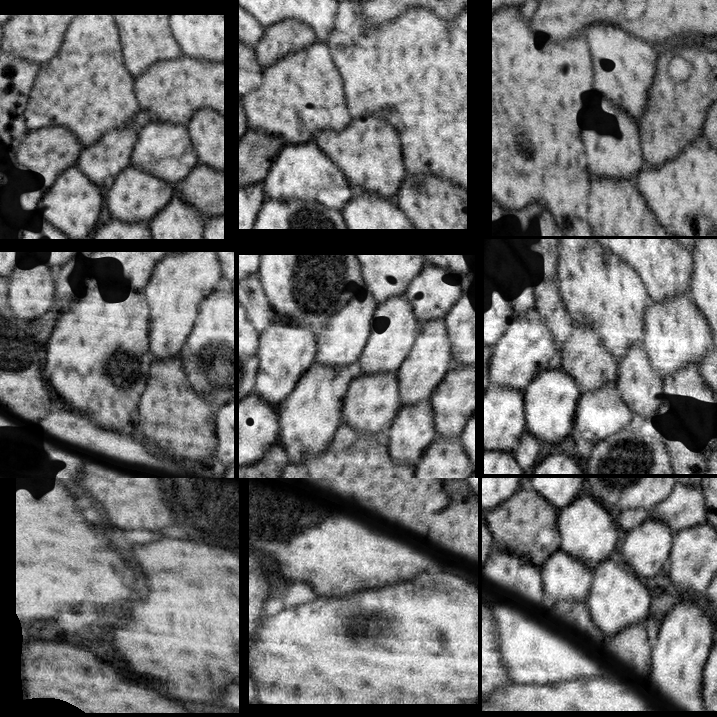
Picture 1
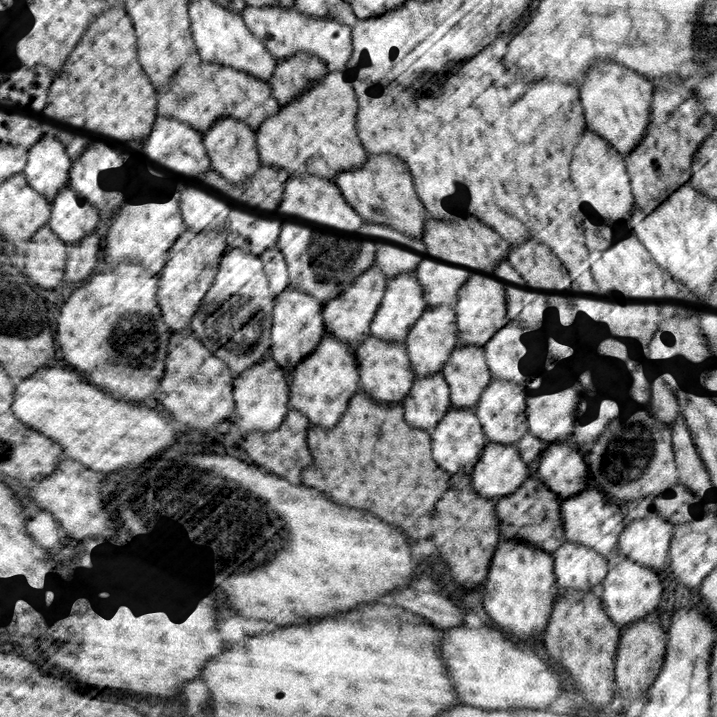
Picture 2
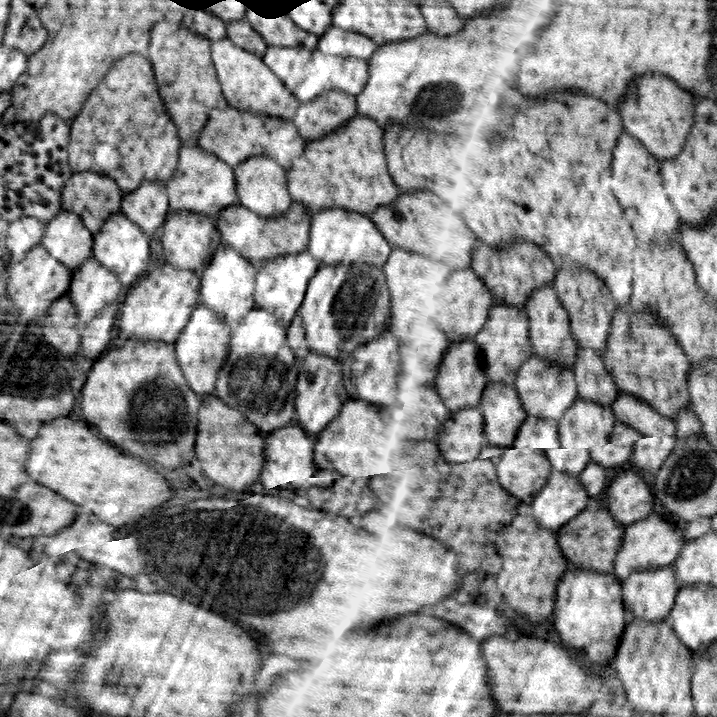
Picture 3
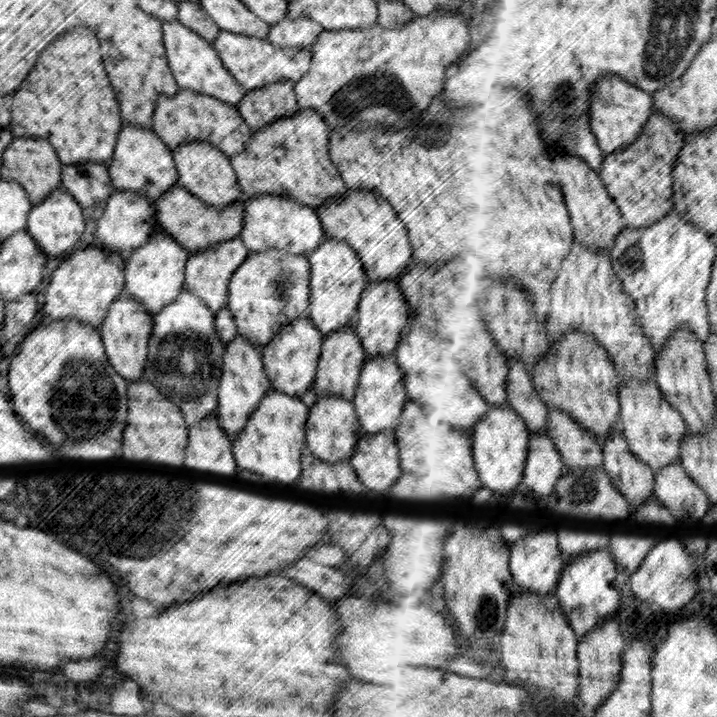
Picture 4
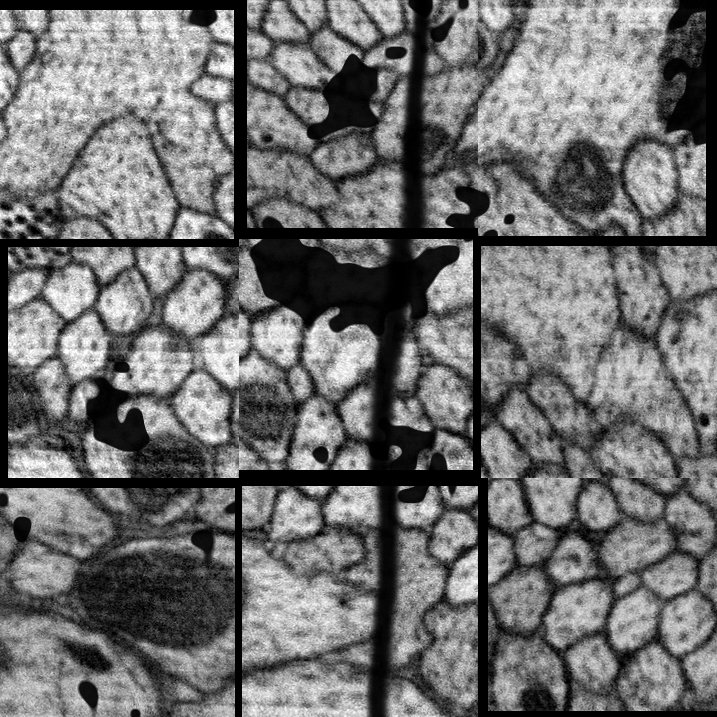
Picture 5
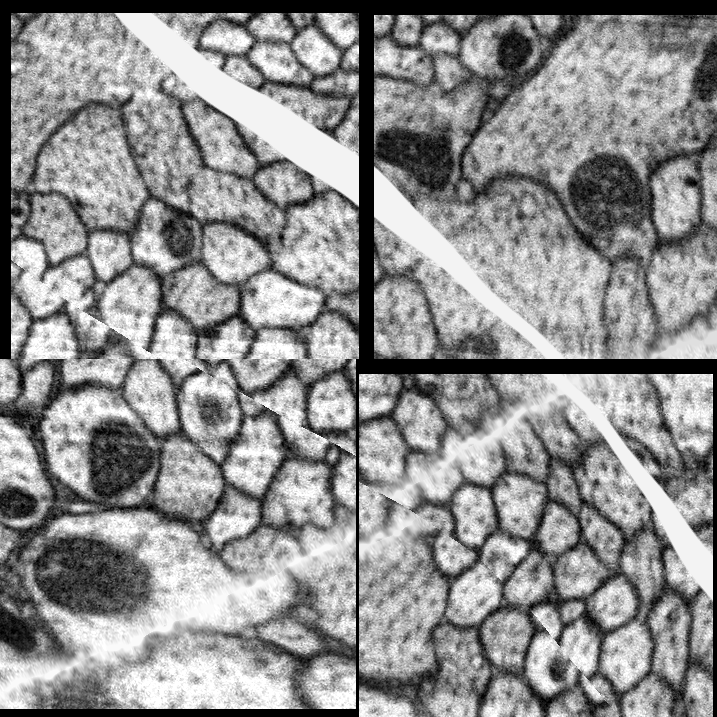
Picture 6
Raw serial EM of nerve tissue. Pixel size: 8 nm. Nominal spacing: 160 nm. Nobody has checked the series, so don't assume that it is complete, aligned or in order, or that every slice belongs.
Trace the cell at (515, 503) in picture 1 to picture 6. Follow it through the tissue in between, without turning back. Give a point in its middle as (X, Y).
(505, 638)

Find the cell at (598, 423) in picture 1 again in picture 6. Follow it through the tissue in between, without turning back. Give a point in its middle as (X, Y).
(559, 532)

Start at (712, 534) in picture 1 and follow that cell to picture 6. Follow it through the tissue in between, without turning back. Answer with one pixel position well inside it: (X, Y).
(625, 658)

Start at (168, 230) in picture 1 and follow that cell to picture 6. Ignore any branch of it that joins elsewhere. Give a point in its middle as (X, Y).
(173, 351)

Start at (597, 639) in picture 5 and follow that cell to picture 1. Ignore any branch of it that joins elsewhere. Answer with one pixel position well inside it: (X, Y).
(564, 577)

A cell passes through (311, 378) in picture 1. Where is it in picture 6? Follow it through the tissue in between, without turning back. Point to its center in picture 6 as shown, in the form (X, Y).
(301, 493)

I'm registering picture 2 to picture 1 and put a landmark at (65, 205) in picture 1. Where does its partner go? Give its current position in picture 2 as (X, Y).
(91, 162)

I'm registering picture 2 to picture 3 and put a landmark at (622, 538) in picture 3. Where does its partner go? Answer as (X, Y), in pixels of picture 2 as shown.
(554, 528)

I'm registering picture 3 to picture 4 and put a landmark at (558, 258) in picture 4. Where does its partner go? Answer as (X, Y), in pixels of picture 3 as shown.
(630, 282)

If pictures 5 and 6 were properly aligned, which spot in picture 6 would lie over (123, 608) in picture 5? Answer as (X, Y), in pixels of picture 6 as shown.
(73, 587)

